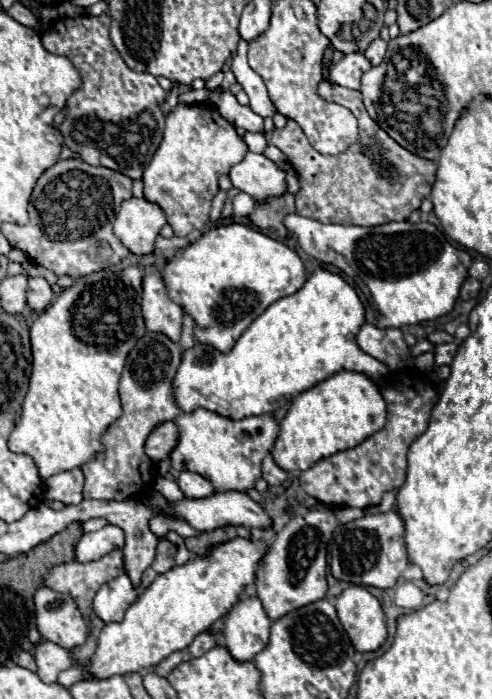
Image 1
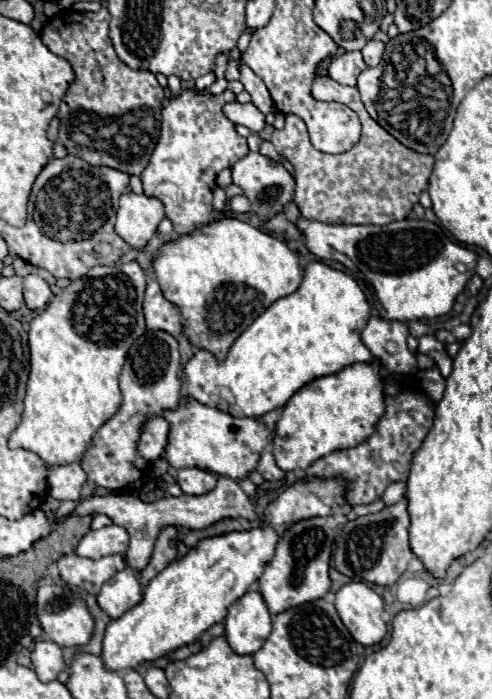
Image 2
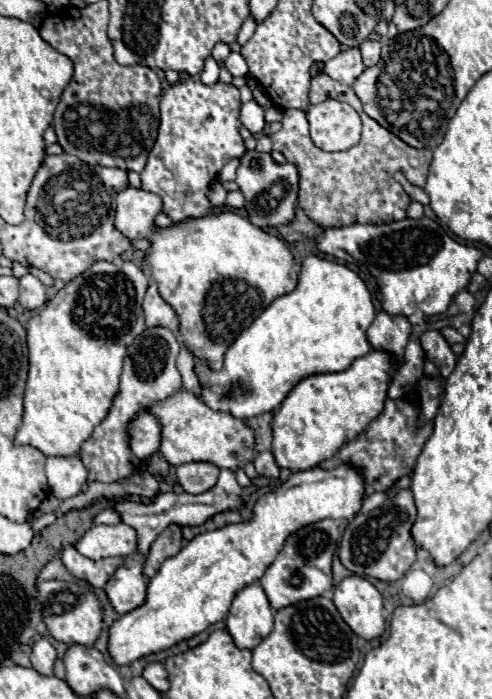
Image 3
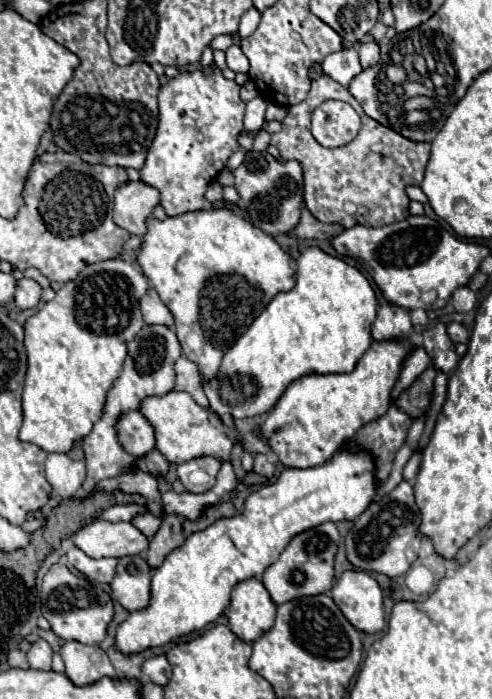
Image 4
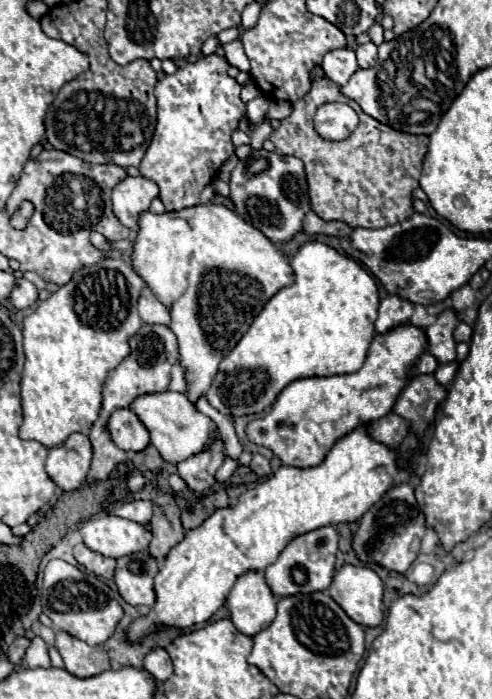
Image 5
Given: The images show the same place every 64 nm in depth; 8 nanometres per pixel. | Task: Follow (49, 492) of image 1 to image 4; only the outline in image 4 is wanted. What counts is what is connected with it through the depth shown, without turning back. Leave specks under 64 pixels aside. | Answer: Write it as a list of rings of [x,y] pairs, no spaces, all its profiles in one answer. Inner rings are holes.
[[[80,442],[68,454],[48,454],[46,458],[46,478],[60,498],[74,498],[86,478],[84,452]]]

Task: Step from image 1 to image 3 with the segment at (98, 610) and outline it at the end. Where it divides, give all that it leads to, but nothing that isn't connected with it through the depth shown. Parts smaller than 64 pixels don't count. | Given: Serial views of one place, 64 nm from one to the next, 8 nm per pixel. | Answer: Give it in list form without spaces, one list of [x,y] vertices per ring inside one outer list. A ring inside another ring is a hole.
[[[128,556],[116,574],[104,586],[108,602],[118,614],[138,608],[146,600],[146,580],[142,576],[142,562]]]

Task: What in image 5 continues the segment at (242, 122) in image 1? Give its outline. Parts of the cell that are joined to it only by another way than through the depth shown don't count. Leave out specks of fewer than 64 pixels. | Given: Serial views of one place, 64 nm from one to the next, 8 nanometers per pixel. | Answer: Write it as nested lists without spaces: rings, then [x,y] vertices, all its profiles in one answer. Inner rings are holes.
[[[258,96],[254,100],[250,100],[246,104],[246,118],[248,118],[248,124],[260,124],[264,120],[264,114],[270,106],[270,100],[264,98],[264,96]]]

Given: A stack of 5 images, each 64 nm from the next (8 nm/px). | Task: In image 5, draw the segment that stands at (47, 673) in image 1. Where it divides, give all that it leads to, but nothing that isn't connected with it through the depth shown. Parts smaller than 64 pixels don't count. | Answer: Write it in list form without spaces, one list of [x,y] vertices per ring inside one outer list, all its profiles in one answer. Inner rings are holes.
[[[34,638],[30,642],[30,648],[26,650],[26,666],[28,668],[48,668],[50,666],[50,656],[48,656],[48,646],[42,638]]]

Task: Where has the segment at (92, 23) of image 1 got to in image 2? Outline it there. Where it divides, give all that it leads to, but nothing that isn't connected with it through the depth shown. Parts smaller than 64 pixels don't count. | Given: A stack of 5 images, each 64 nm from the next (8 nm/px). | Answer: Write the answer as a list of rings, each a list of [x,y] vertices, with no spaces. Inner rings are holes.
[[[104,6],[98,12],[64,10],[58,16],[50,18],[50,22],[44,26],[40,34],[44,46],[50,52],[66,58],[76,72],[76,80],[72,82],[72,86],[68,88],[60,104],[58,138],[70,154],[80,156],[92,166],[108,166],[126,174],[140,176],[142,170],[148,166],[148,160],[160,138],[160,124],[162,124],[160,112],[162,112],[162,102],[166,100],[166,94],[152,72],[132,70],[116,56],[112,42],[108,38],[108,22],[110,22],[110,14]]]

